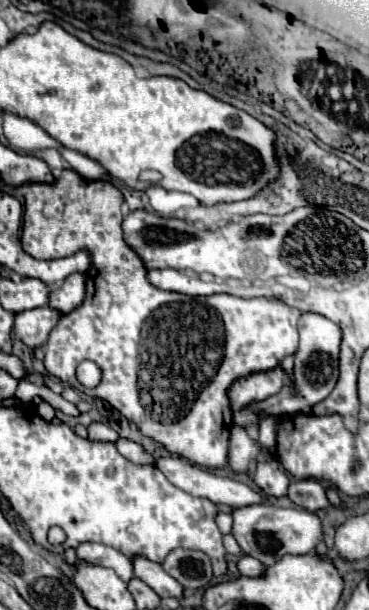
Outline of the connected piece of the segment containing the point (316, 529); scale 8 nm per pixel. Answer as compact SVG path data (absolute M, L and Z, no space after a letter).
M248 505L234 509L232 535L246 555L260 559L264 565L272 565L282 555L306 555L314 551L316 543L322 539L320 519L310 511L282 509L276 505Z

